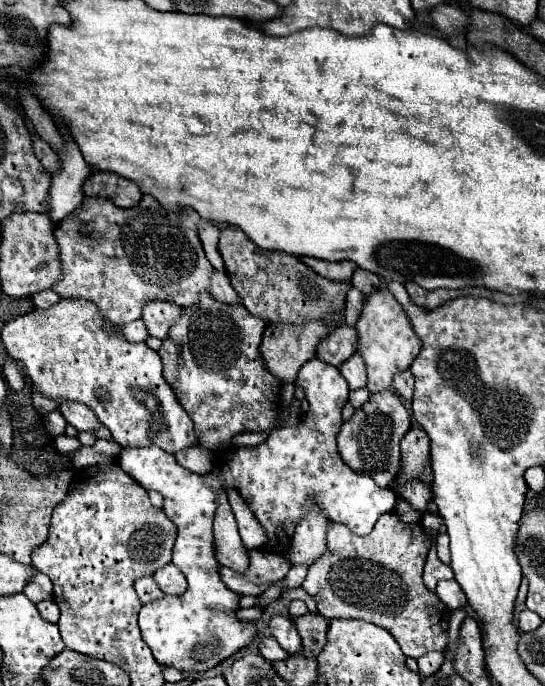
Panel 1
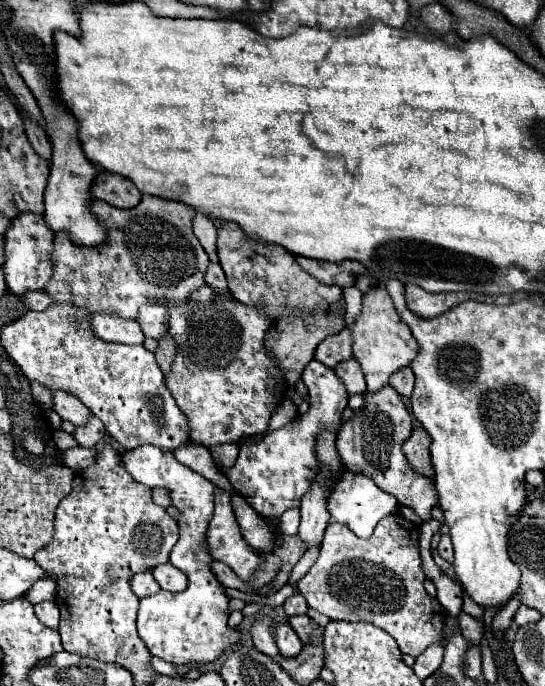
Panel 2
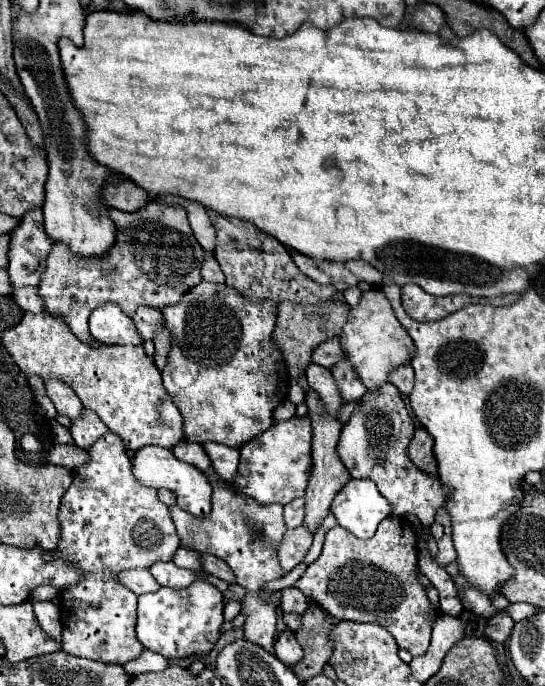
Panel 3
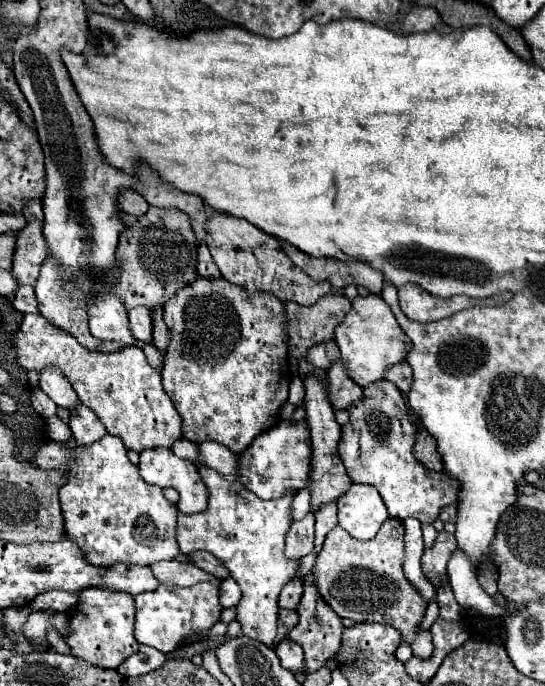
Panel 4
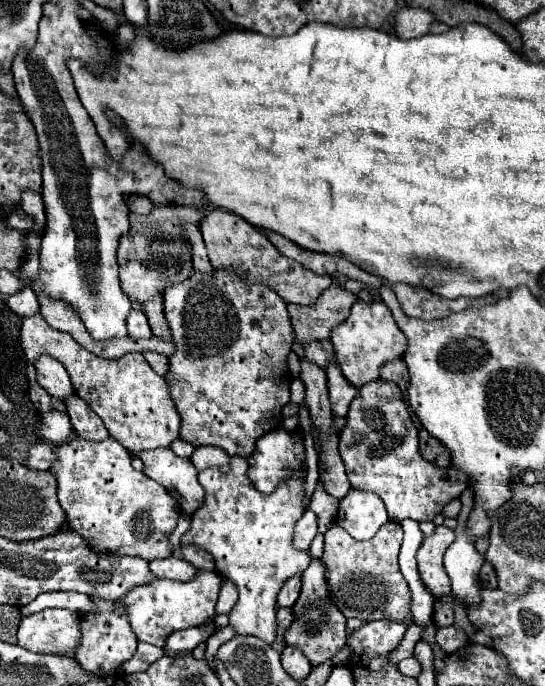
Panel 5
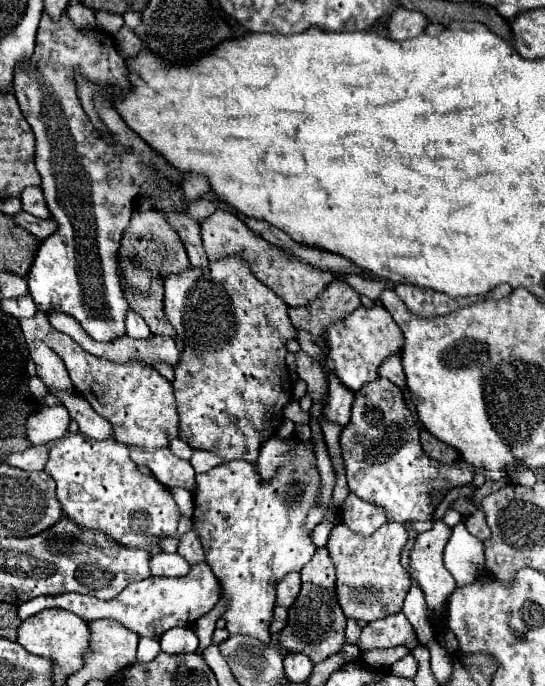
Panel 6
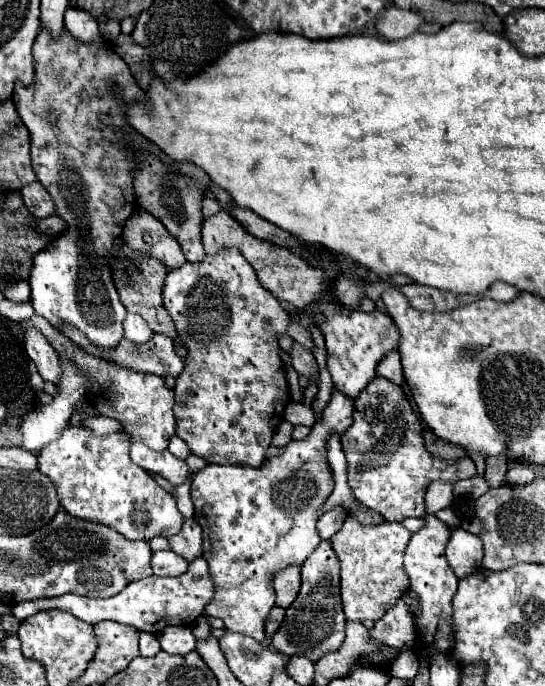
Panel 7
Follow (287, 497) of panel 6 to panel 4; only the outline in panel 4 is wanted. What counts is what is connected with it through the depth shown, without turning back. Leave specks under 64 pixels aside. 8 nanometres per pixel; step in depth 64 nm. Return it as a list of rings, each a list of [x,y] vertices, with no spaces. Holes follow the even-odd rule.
[[[200,466],[198,470],[210,492],[208,508],[200,514],[178,514],[176,538],[180,552],[190,554],[206,550],[228,568],[230,576],[242,590],[242,598],[236,606],[236,620],[240,622],[242,634],[272,646],[276,638],[278,594],[300,568],[300,560],[286,558],[284,552],[284,540],[292,526],[290,512],[296,492],[290,490],[276,500],[262,500],[240,482],[240,474],[226,478],[208,466]]]

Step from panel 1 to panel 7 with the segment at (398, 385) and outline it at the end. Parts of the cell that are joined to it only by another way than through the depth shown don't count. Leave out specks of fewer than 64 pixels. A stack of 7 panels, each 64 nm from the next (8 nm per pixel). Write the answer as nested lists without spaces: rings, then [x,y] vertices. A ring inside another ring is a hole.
[[[398,350],[388,352],[388,354],[380,360],[376,372],[378,372],[378,376],[384,376],[384,378],[388,378],[388,380],[394,382],[394,384],[402,384],[404,376],[402,376],[402,364],[400,364]]]

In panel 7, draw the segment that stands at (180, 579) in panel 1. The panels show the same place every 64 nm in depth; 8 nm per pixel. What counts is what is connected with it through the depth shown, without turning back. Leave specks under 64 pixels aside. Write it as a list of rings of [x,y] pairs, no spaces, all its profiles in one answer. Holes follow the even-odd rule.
[[[172,550],[154,552],[150,564],[152,564],[152,570],[156,576],[180,576],[188,568],[188,562]]]

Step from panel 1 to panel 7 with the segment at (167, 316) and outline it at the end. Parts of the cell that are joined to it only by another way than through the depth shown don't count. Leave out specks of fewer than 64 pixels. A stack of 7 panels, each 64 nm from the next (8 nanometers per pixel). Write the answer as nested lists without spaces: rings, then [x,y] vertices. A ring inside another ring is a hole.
[[[126,314],[124,320],[124,338],[134,342],[134,344],[144,344],[152,338],[152,330],[148,328],[148,324],[138,316],[138,314]]]

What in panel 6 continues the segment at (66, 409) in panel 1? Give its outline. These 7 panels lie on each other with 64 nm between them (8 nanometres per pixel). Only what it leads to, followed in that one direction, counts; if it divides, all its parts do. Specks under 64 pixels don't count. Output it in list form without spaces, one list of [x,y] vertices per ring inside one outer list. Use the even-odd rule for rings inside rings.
[[[34,340],[32,348],[30,348],[30,358],[34,360],[36,372],[48,388],[58,388],[58,390],[72,388],[72,382],[70,382],[70,376],[64,368],[64,362],[44,342]]]

